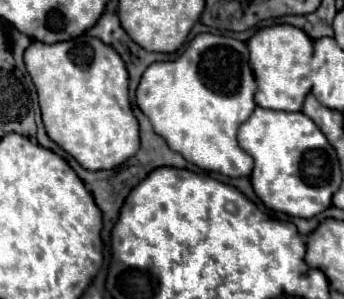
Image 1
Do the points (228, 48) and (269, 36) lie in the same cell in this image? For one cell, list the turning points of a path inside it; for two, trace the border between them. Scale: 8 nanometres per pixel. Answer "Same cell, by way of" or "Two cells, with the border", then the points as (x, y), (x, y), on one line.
Two cells, with the border (247, 43), (249, 49), (249, 62), (252, 71), (254, 72), (254, 77), (257, 83), (257, 91), (254, 95), (254, 101), (256, 102), (257, 106)

